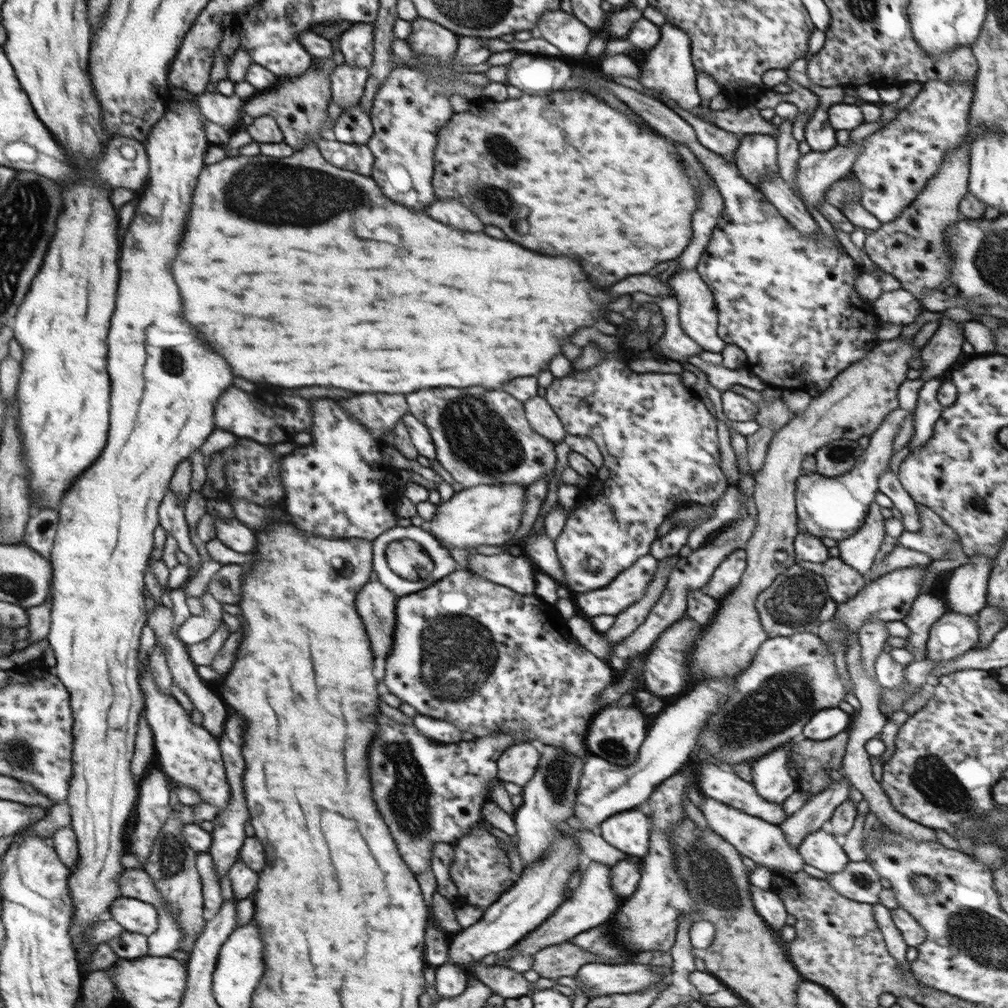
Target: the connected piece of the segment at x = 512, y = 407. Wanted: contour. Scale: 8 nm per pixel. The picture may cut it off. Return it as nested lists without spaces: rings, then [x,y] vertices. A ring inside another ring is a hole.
[[[426,388],[410,392],[405,398],[409,413],[429,430],[436,447],[437,461],[464,489],[480,485],[520,485],[530,487],[536,481],[550,480],[556,468],[555,443],[538,434],[528,422],[523,403],[499,389]]]

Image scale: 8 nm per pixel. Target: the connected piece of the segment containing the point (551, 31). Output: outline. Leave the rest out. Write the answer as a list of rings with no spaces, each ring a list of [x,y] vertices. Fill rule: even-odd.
[[[562,10],[546,11],[536,28],[535,36],[546,38],[566,56],[584,56],[592,40],[592,30]]]

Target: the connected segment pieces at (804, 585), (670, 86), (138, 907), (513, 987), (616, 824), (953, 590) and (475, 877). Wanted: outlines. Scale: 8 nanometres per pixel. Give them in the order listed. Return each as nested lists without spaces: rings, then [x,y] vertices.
[[[796,561],[779,574],[774,582],[762,591],[755,602],[762,626],[769,638],[792,636],[802,632],[818,634],[822,621],[833,620],[837,603],[830,596],[824,577]]]
[[[664,23],[659,29],[661,35],[656,46],[639,57],[639,82],[646,88],[645,92],[648,92],[648,95],[654,97],[655,92],[659,92],[667,96],[668,100],[672,100],[674,104],[678,104],[682,110],[693,110],[699,106],[701,98],[696,88],[695,73],[697,70],[691,59],[690,37],[673,24]]]
[[[120,896],[114,899],[109,912],[123,930],[146,937],[154,934],[159,925],[159,914],[154,906],[135,898]]]
[[[482,961],[472,963],[468,971],[471,976],[475,976],[483,982],[493,994],[502,999],[520,998],[528,994],[530,982],[522,976],[520,972],[514,972],[503,966],[484,966]]]
[[[637,808],[610,816],[597,833],[614,848],[642,859],[649,851],[650,828],[650,816]]]
[[[975,554],[969,563],[951,571],[943,592],[947,610],[975,617],[987,606],[987,586],[992,567],[989,556]]]
[[[482,817],[478,820],[476,826],[470,828],[470,832],[466,836],[460,837],[454,842],[454,860],[450,865],[450,878],[454,881],[454,884],[458,887],[459,896],[451,899],[451,905],[455,908],[461,908],[465,904],[470,904],[478,908],[478,910],[485,911],[498,897],[506,892],[515,883],[515,874],[510,869],[510,860],[507,859],[507,854],[501,847],[501,842],[496,836],[492,836],[488,829],[490,829],[490,822],[486,818]]]

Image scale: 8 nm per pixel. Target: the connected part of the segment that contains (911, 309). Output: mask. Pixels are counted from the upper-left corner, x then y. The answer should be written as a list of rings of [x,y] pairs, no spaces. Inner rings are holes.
[[[902,289],[897,292],[883,291],[871,304],[871,308],[880,323],[898,324],[902,327],[919,320],[919,314],[921,314],[921,302],[912,294],[905,295]]]

